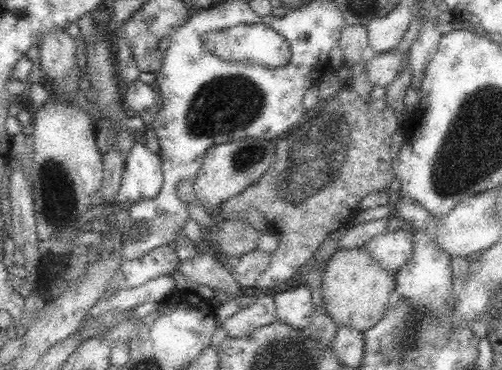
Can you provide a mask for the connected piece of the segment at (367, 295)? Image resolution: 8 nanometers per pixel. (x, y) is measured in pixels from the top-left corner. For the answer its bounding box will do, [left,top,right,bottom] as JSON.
[319,247,395,333]

